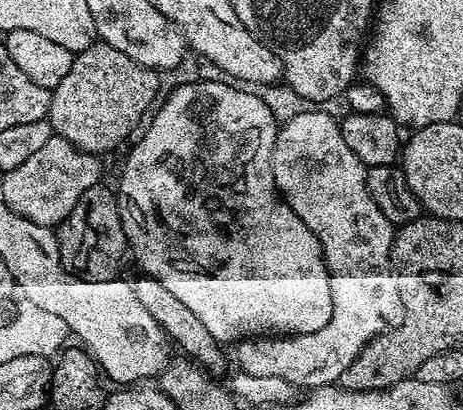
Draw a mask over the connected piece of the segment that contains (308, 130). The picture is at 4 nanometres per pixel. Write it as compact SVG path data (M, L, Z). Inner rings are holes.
M311 107L308 113L295 113L287 122L278 126L275 134L275 142L273 143L273 155L271 156L271 166L273 167L273 179L275 185L279 189L279 195L286 201L290 209L301 219L301 223L305 223L305 227L309 227L309 231L313 231L313 235L317 235L317 239L323 248L323 258L327 264L327 274L329 275L329 287L333 295L333 315L329 319L329 323L325 323L325 327L321 327L321 331L313 331L309 335L279 335L266 337L245 337L242 341L234 346L235 357L233 353L233 361L239 364L238 368L242 372L249 375L261 375L261 379L285 379L289 384L298 387L303 391L310 391L321 387L322 385L333 385L339 380L339 376L349 367L351 363L359 355L373 338L382 337L384 333L397 328L402 323L405 312L405 302L403 296L399 294L399 279L391 264L391 248L395 242L396 226L391 224L389 219L385 219L385 215L381 215L381 207L377 207L377 203L373 203L373 195L369 195L369 187L367 186L367 166L361 163L361 159L357 159L357 155L353 155L353 151L349 151L349 147L345 144L345 139L341 135L341 127L336 118L331 118L329 114L322 113L322 108Z

